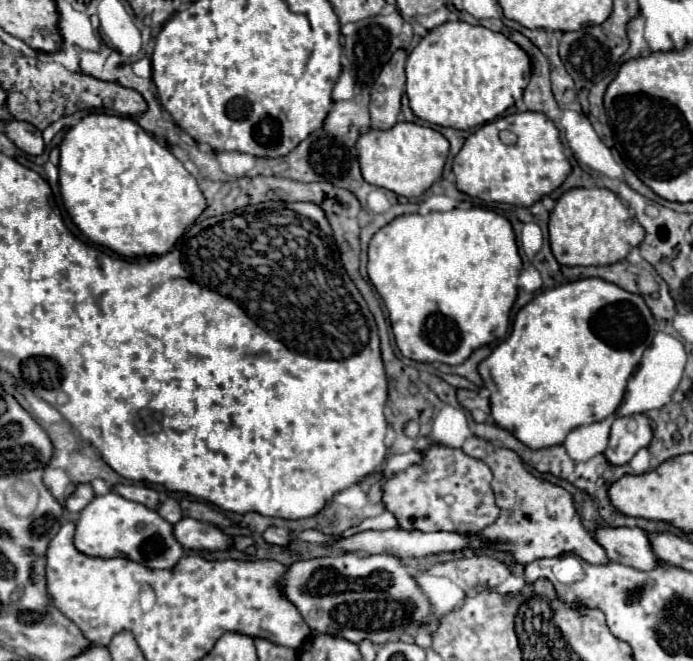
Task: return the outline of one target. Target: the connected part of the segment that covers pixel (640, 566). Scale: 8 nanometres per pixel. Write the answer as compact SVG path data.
M597 528L593 536L607 550L607 556L611 558L611 562L619 562L619 564L631 566L635 570L653 570L661 564L661 560L653 552L649 534L641 528Z

